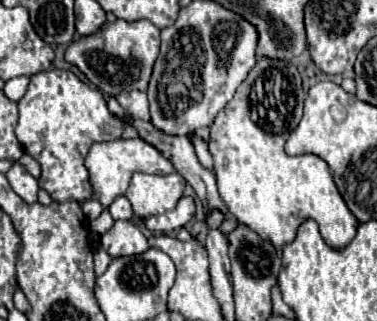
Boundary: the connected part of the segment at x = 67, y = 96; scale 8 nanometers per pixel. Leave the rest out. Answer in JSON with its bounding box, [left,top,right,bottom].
[16,68,124,204]

